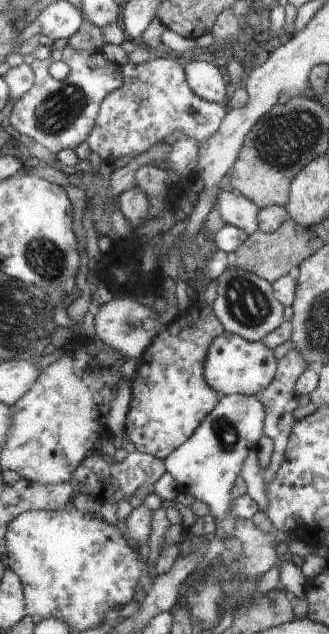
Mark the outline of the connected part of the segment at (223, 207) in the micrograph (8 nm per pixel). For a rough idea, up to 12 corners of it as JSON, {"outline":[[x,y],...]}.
{"outline":[[220,190],[215,208],[248,236],[259,229],[257,205]]}

